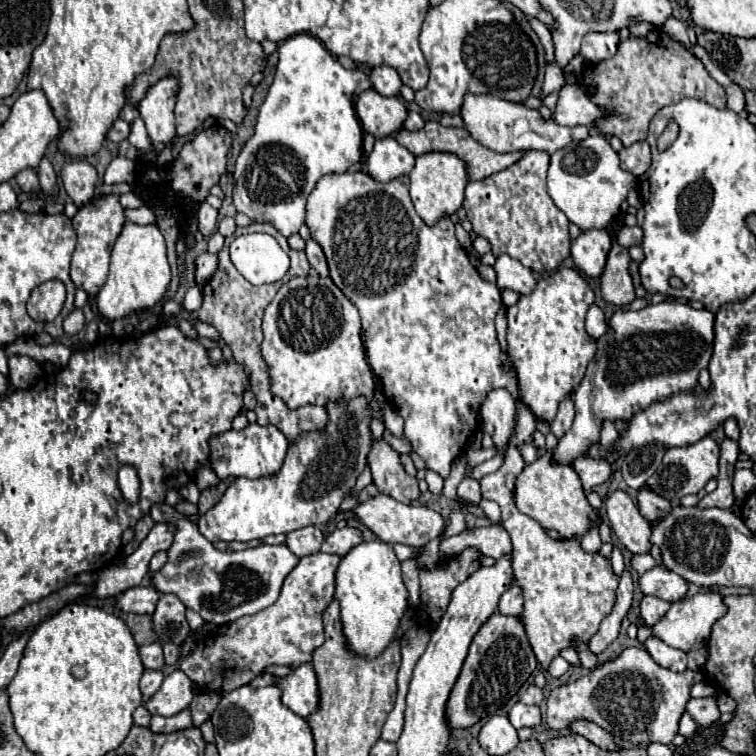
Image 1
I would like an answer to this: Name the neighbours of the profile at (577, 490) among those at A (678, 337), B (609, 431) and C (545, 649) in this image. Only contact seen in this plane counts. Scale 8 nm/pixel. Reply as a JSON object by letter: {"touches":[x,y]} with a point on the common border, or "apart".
{"A":{"touches":[556,462]},"B":"apart","C":{"touches":[516,504]}}

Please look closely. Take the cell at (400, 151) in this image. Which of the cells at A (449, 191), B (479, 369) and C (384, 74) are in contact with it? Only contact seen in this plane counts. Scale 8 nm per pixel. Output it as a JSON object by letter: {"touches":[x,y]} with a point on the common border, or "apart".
{"A":{"touches":[412,166]},"B":{"touches":[383,181]},"C":"apart"}

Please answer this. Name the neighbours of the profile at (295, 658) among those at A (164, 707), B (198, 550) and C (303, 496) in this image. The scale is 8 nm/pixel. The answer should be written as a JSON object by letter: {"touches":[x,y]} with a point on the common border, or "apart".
{"A":{"touches":[187,676]},"B":{"touches":[271,603]},"C":"apart"}

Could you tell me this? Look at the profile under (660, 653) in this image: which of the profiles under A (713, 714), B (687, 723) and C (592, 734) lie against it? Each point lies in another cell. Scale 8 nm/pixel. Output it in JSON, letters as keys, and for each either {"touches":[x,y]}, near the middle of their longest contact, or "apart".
{"A":"apart","B":"apart","C":"apart"}

